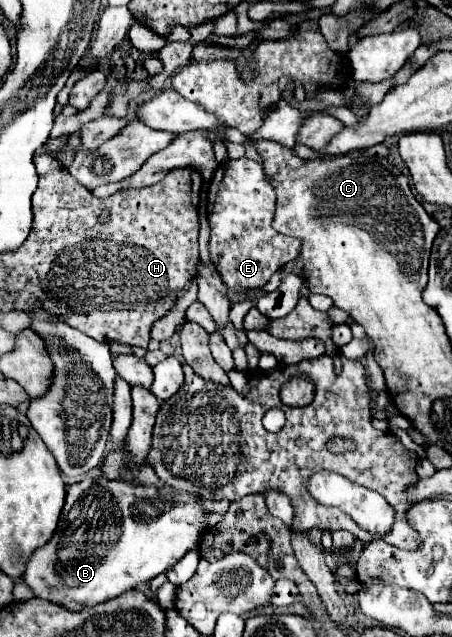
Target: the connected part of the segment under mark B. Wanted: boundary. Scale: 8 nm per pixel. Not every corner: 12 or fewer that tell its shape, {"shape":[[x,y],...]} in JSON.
{"shape":[[85,477],[23,583],[69,611],[173,567],[201,499]]}

